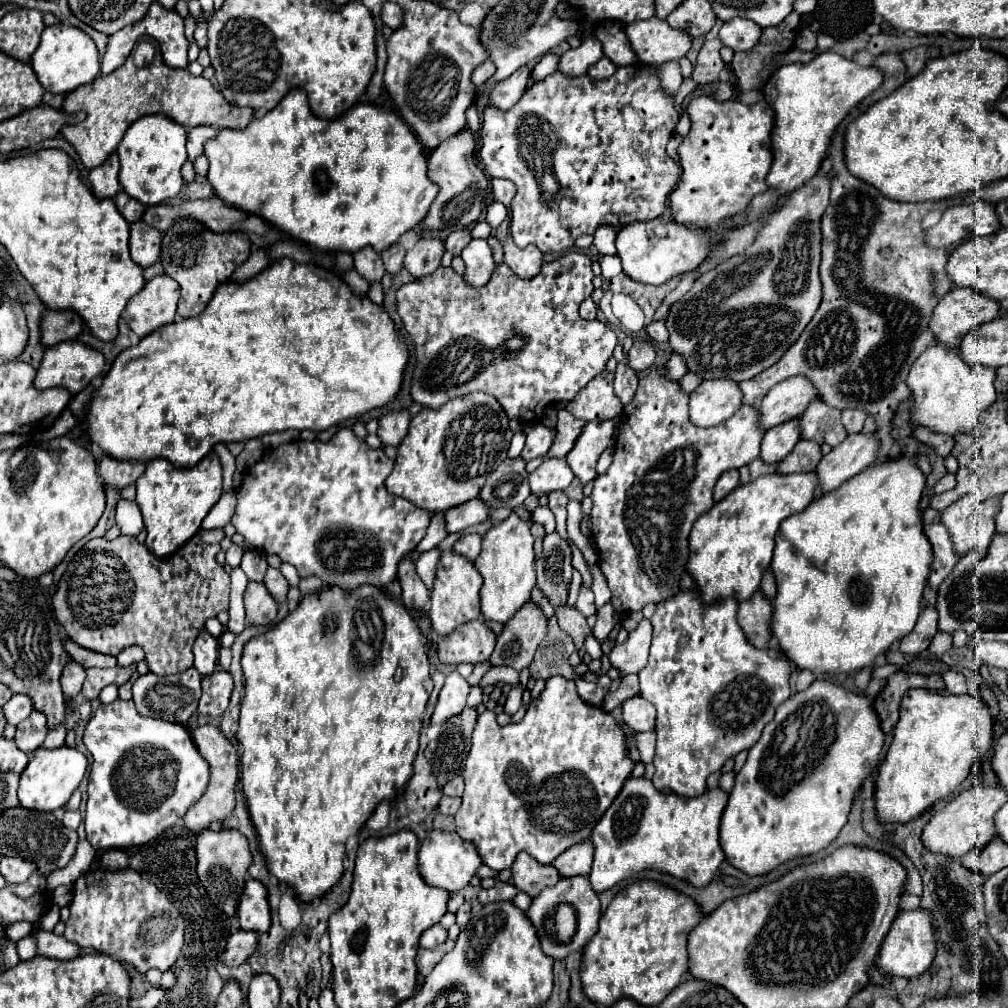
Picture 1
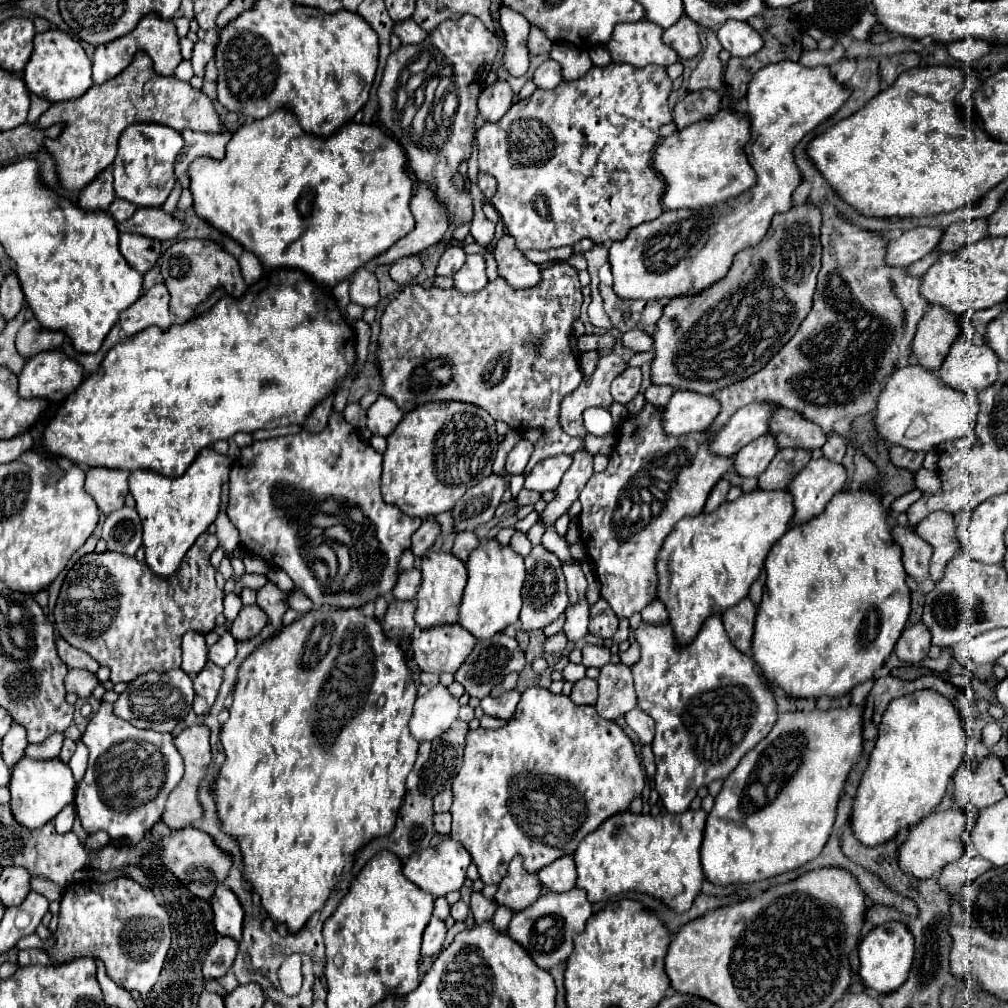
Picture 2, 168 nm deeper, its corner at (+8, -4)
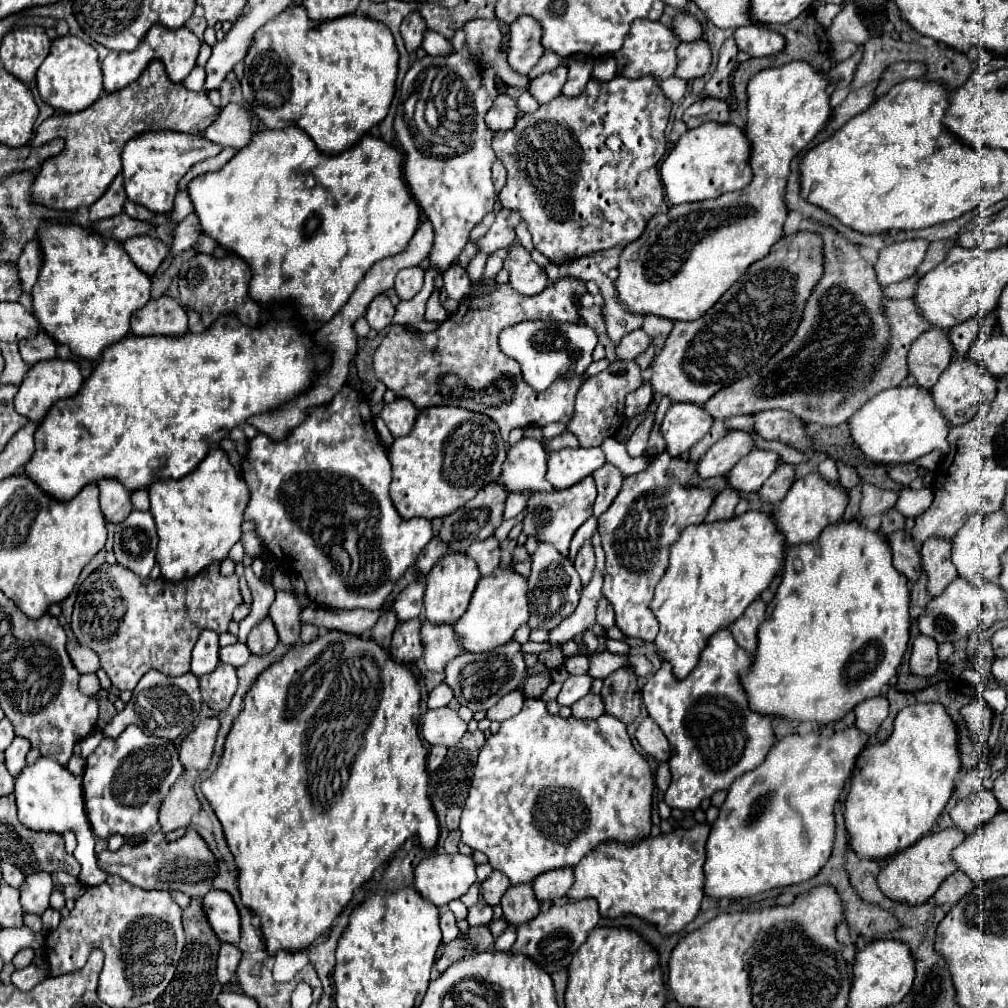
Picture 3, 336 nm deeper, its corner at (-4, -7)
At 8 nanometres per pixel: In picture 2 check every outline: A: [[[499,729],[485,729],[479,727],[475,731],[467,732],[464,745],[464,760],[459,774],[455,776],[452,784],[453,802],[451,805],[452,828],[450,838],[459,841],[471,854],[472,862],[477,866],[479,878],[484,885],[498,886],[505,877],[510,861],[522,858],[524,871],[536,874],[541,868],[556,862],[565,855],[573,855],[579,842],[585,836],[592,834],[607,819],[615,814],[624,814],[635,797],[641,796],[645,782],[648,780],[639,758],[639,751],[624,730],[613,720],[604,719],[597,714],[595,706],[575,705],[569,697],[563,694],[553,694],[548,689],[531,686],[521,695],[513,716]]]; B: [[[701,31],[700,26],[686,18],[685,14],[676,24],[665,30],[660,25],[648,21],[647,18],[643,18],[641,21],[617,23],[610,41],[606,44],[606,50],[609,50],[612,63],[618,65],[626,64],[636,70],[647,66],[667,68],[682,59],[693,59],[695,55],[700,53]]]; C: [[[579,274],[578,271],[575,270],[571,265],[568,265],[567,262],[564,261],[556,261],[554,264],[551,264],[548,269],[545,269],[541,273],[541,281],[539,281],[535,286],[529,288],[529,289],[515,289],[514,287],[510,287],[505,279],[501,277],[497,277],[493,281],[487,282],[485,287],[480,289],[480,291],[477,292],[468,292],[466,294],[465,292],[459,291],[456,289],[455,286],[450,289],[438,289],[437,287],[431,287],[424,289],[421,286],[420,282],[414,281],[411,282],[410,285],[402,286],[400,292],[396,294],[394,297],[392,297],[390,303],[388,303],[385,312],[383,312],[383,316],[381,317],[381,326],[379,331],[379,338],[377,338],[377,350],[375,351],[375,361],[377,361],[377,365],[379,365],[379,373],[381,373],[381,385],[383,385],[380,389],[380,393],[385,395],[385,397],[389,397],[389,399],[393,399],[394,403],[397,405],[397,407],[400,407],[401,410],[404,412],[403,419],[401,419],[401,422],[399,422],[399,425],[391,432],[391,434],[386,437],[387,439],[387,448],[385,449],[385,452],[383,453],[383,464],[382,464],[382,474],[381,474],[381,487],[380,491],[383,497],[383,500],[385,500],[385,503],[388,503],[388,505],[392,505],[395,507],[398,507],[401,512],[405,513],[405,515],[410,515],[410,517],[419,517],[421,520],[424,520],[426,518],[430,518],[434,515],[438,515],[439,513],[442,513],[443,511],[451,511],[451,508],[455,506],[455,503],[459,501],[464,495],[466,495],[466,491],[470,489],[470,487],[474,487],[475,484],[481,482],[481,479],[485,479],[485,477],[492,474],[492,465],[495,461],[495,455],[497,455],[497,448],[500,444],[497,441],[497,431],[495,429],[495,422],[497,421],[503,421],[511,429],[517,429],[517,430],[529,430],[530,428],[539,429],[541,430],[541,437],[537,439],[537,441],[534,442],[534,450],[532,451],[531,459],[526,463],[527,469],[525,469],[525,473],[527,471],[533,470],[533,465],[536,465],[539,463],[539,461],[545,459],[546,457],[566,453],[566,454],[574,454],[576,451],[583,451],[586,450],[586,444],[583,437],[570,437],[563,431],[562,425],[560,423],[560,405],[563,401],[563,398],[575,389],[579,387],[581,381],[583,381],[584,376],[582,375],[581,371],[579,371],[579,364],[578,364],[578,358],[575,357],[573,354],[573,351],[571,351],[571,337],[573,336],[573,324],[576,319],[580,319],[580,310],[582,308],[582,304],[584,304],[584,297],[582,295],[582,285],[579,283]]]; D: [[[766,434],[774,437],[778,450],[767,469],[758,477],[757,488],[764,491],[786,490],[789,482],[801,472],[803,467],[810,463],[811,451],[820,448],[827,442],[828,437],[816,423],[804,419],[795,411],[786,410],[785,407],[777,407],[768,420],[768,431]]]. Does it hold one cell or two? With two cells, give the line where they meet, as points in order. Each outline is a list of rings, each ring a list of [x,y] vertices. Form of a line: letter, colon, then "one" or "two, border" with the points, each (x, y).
A: one
B: two, border (664, 30), (661, 39), (674, 50), (680, 59)
C: two, border (404, 413), (425, 402), (456, 400), (483, 408), (496, 421)
D: two, border (778, 448), (799, 447), (810, 452)

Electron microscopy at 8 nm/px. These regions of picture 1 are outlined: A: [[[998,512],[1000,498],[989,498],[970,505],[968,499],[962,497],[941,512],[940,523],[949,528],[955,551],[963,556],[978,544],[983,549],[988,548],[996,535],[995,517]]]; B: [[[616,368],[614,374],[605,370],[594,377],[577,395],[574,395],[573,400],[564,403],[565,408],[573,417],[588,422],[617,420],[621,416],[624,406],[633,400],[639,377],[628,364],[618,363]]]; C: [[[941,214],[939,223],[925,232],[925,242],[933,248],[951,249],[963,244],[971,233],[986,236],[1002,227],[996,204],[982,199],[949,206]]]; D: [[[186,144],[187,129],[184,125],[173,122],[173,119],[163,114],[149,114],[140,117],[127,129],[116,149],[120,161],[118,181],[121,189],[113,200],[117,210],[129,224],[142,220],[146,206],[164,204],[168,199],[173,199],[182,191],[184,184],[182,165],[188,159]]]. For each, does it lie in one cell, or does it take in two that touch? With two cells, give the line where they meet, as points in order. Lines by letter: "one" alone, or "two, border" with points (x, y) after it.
A: one
B: two, border (614, 374), (613, 391), (623, 406)
C: one
D: two, border (121, 189), (134, 198), (146, 205)

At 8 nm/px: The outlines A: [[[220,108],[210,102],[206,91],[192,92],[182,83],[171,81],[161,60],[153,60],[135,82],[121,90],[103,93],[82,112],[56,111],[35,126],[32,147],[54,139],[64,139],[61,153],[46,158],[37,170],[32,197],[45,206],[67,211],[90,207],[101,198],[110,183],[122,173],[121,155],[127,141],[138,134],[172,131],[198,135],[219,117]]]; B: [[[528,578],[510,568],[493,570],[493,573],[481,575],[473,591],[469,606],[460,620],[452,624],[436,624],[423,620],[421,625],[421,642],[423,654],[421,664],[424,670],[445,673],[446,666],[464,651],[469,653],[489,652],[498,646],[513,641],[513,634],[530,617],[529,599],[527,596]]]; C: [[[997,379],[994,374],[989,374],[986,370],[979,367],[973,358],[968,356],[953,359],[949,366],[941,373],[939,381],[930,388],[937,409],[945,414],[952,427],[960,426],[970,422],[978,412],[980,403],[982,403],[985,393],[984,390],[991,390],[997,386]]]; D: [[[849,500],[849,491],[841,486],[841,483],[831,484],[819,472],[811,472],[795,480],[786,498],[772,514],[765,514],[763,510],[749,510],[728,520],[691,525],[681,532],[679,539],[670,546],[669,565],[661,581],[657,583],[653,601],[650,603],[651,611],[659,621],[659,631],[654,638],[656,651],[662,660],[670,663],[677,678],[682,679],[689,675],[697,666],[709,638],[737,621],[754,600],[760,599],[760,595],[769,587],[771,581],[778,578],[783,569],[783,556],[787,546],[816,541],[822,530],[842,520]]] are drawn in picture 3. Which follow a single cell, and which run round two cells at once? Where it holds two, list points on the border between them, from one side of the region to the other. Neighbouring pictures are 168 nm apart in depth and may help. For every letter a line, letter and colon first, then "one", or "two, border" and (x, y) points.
A: one
B: two, border (454, 625), (453, 629), (461, 639), (461, 645), (464, 650)
C: one
D: two, border (774, 513), (776, 526), (781, 531), (787, 545)

